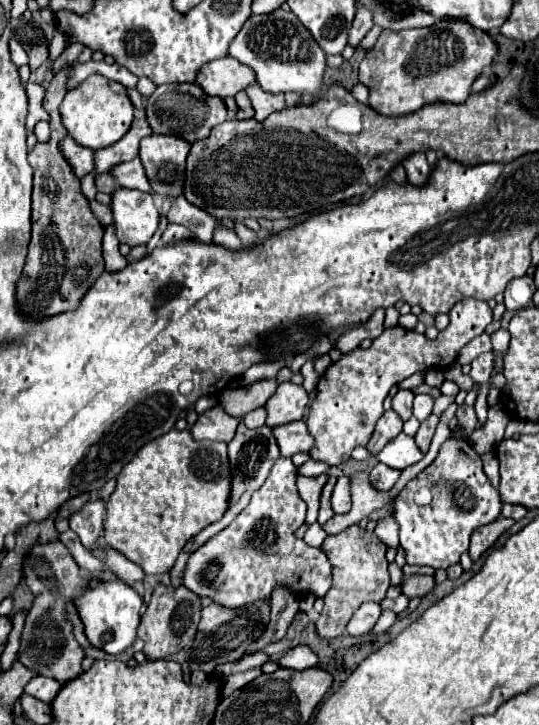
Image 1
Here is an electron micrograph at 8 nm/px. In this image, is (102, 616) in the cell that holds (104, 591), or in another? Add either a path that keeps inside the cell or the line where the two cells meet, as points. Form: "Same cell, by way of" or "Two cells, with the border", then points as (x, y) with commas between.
Same cell, by way of (95, 603)

